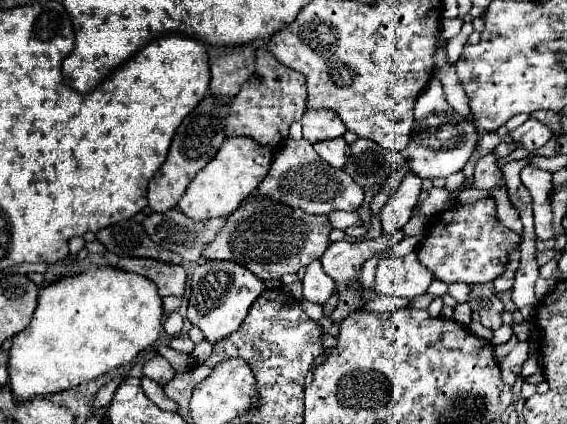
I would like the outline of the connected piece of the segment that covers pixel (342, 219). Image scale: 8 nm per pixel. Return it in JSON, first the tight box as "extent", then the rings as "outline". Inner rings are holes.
{"extent":[327,212,361,230],"outline":[[[331,212],[331,214],[327,214],[327,218],[329,218],[329,224],[339,230],[361,224],[361,218],[357,216],[357,212]]]}

